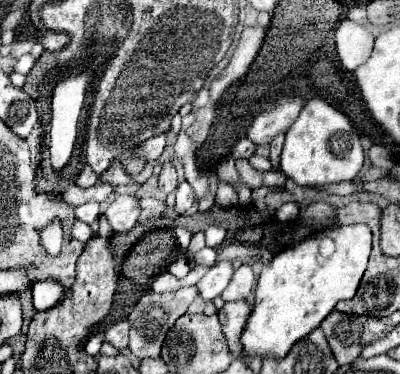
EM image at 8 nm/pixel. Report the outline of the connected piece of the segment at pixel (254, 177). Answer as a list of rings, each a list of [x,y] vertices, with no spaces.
[[[236,160],[236,166],[238,166],[238,172],[240,172],[240,178],[242,178],[252,190],[254,190],[254,188],[260,188],[260,186],[266,186],[266,180],[270,178],[270,174],[252,168],[252,164],[250,164],[248,160]]]

